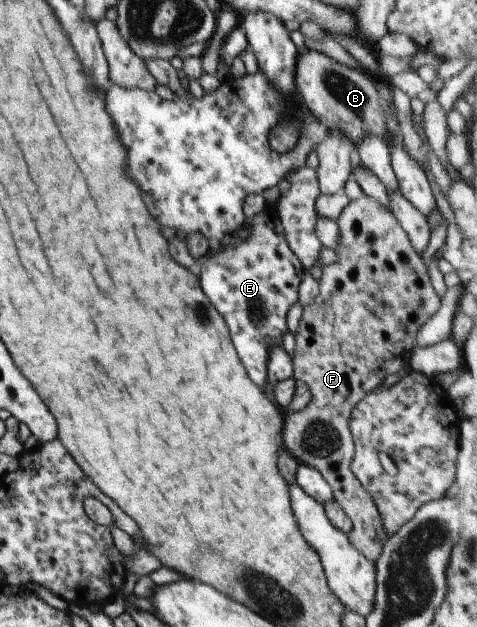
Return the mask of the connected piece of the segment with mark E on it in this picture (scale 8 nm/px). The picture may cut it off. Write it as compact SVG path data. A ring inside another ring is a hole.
M264 208L262 214L245 218L244 222L250 230L248 238L235 239L243 224L233 235L211 243L218 252L201 256L197 268L201 288L226 322L249 378L263 389L267 386L269 350L273 344L282 344L288 330L287 315L298 301L304 266L289 246L278 214L271 216Z

